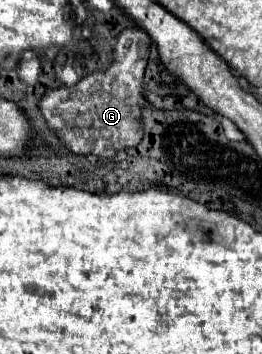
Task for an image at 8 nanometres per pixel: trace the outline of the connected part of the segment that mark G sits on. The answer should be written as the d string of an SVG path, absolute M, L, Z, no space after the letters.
M127 28L117 36L113 62L101 72L81 78L75 86L49 90L39 100L39 110L61 144L73 154L113 158L117 152L137 146L145 132L141 124L143 72L149 60L149 36L139 28Z

